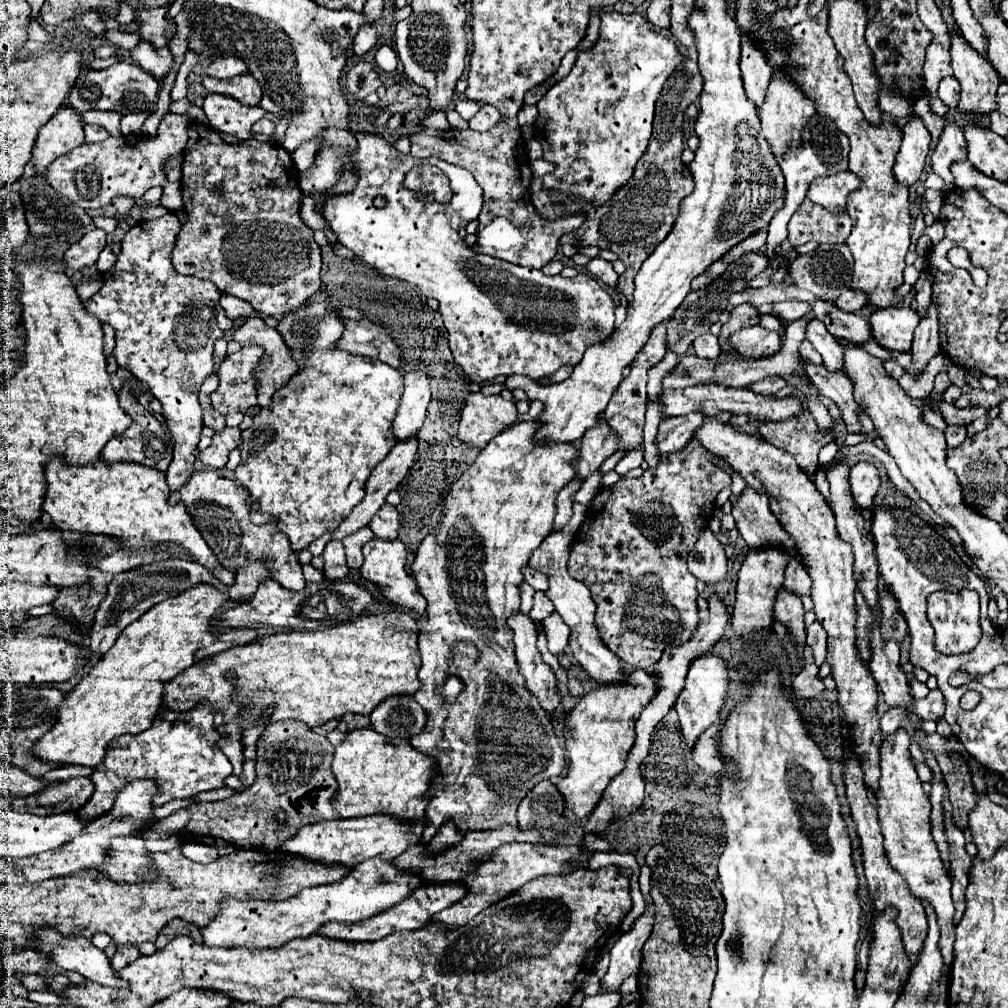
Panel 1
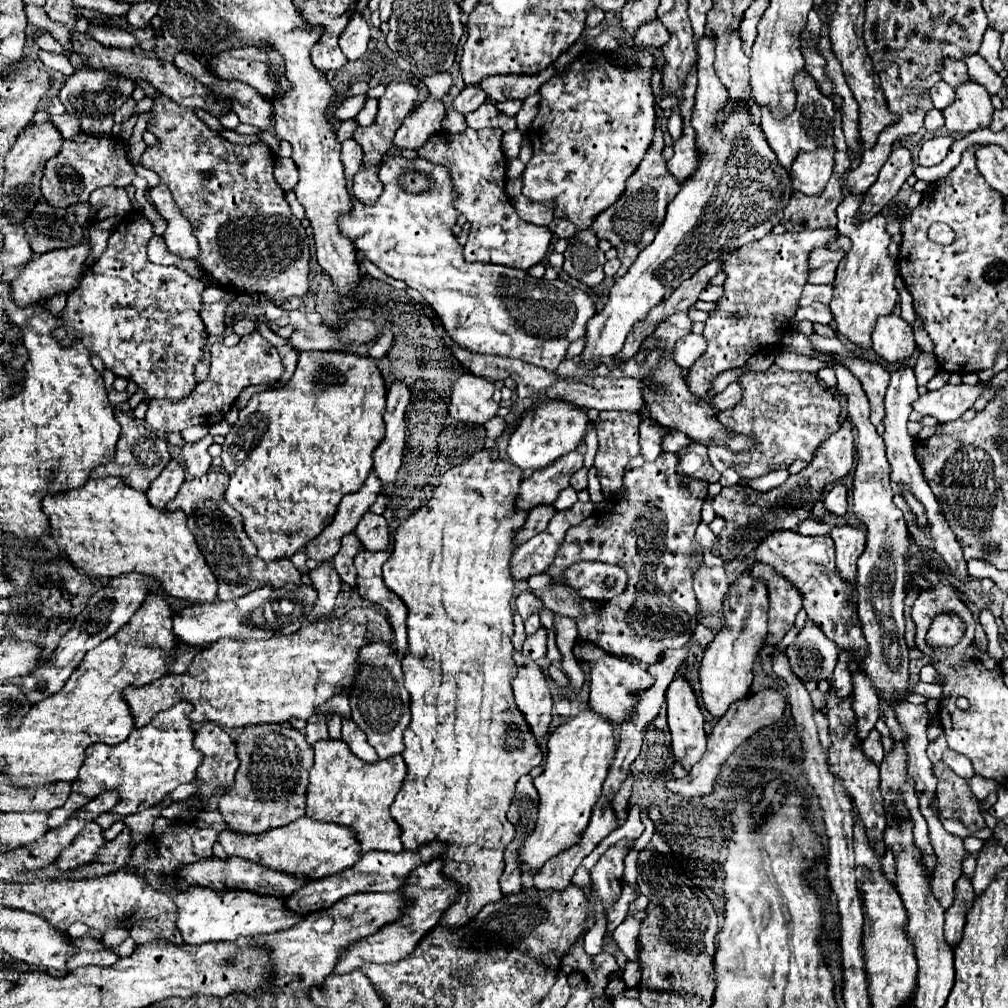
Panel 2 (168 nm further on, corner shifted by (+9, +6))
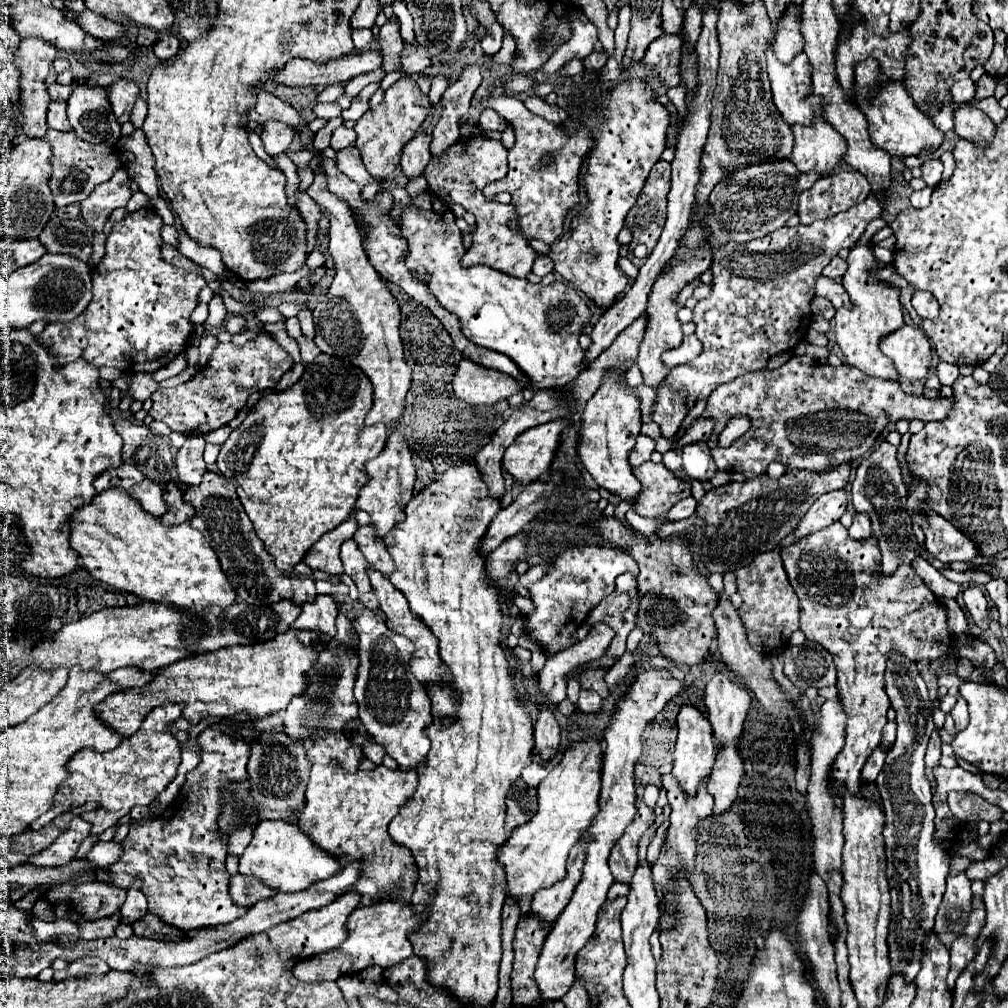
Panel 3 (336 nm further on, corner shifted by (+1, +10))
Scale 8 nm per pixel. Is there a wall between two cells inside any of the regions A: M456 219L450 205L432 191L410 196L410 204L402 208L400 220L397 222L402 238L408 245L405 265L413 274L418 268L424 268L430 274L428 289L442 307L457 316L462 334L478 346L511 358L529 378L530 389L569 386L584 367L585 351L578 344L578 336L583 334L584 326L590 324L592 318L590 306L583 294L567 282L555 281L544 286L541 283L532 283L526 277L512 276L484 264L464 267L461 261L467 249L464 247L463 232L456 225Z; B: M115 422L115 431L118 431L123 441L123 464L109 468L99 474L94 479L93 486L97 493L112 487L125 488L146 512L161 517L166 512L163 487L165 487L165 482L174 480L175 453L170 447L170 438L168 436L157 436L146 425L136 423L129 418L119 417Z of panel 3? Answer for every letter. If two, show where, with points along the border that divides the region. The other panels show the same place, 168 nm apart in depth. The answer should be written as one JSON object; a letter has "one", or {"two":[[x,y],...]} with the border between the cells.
{"A":"one","B":"one"}

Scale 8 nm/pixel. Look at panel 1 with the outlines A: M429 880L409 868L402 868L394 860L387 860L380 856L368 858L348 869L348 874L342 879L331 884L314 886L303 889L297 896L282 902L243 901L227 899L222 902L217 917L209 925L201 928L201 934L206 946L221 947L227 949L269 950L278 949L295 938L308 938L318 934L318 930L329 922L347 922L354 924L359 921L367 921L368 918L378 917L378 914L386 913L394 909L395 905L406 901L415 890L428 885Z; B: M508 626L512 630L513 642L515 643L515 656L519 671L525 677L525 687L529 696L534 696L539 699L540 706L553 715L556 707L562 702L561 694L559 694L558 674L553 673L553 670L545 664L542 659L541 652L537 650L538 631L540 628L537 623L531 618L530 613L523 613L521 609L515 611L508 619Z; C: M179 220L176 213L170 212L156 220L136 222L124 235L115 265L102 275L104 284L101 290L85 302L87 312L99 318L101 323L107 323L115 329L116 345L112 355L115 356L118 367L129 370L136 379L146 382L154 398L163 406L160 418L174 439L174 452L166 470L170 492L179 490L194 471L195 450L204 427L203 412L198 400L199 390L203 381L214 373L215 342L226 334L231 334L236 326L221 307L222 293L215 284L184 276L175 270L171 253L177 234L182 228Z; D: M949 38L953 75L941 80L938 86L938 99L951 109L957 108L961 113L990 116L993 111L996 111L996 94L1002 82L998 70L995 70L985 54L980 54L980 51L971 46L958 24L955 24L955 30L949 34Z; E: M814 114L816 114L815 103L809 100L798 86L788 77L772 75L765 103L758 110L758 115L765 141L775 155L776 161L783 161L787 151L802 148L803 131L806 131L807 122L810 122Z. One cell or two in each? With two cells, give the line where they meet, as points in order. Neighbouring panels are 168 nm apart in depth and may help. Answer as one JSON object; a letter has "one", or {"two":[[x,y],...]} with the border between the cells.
{"A":"one","B":"one","C":"one","D":{"two":[[953,74],[959,84],[957,107]]},"E":"one"}

